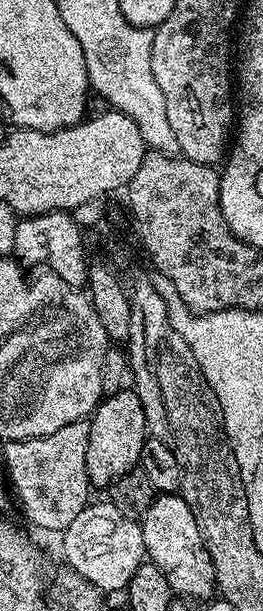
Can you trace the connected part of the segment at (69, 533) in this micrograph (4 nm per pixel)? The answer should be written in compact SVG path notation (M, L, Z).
M102 499L98 505L86 505L79 515L75 515L75 519L71 519L62 537L65 537L61 541L65 548L64 564L83 575L83 579L87 579L105 595L117 593L120 589L121 592L128 590L131 575L139 571L147 557L140 524L127 519L127 515L123 515L123 511L119 511L119 507L115 507L108 499Z

